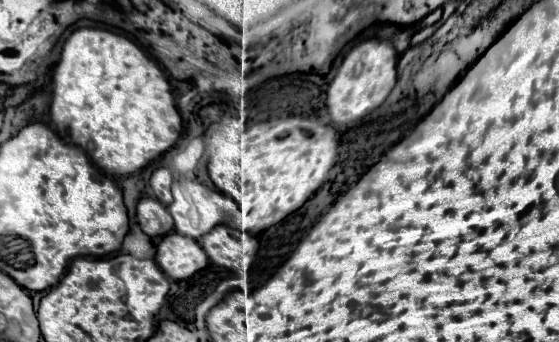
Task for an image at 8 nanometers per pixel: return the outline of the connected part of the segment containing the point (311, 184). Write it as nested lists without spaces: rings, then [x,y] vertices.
[[[288,116],[288,118],[274,118],[260,124],[254,124],[254,128],[246,128],[244,132],[232,134],[232,126],[224,126],[224,134],[212,136],[212,140],[206,146],[208,152],[208,174],[214,182],[214,186],[222,192],[234,198],[238,206],[238,222],[240,228],[252,234],[258,234],[278,222],[282,222],[288,214],[296,212],[314,192],[326,182],[328,170],[336,164],[338,158],[338,136],[332,126],[322,126],[310,118],[304,116]]]

